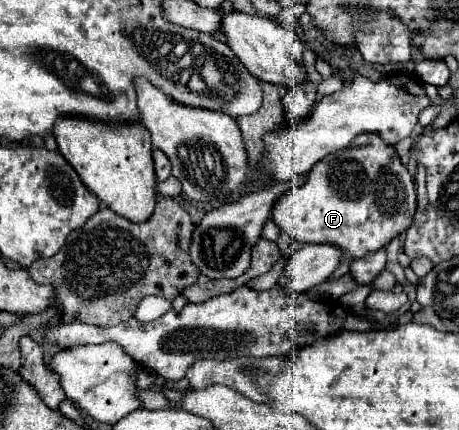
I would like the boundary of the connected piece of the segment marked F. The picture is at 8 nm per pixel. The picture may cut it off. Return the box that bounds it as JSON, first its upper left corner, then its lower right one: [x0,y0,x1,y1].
[272,136,416,260]

